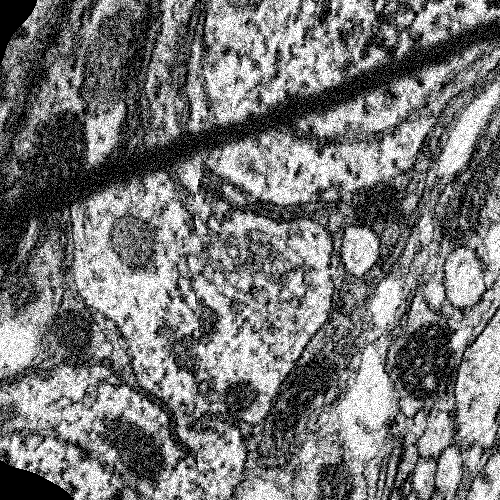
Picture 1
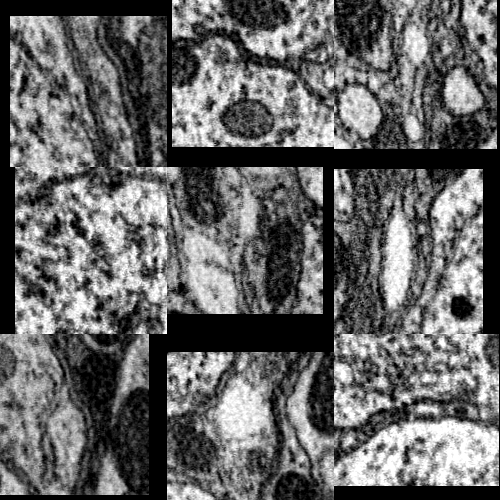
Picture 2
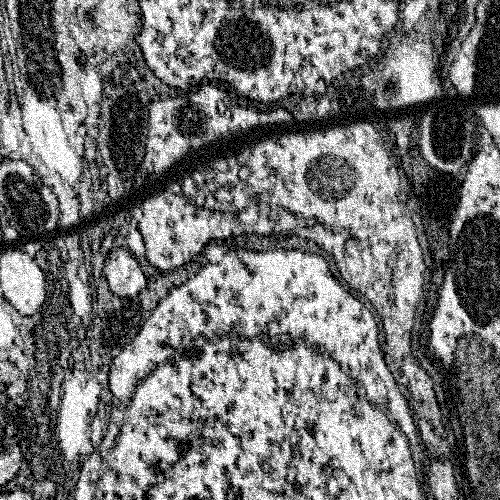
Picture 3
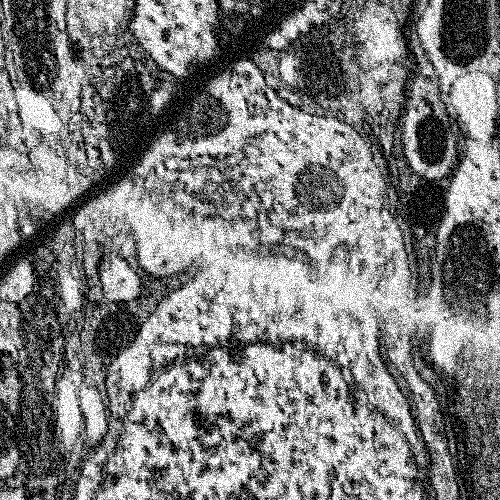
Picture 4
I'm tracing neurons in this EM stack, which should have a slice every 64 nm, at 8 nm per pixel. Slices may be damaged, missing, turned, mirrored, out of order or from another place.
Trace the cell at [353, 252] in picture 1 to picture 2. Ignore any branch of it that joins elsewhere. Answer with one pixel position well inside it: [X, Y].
[461, 97]

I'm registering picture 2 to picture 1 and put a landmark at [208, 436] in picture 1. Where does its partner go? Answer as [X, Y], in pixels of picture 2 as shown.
[192, 20]

